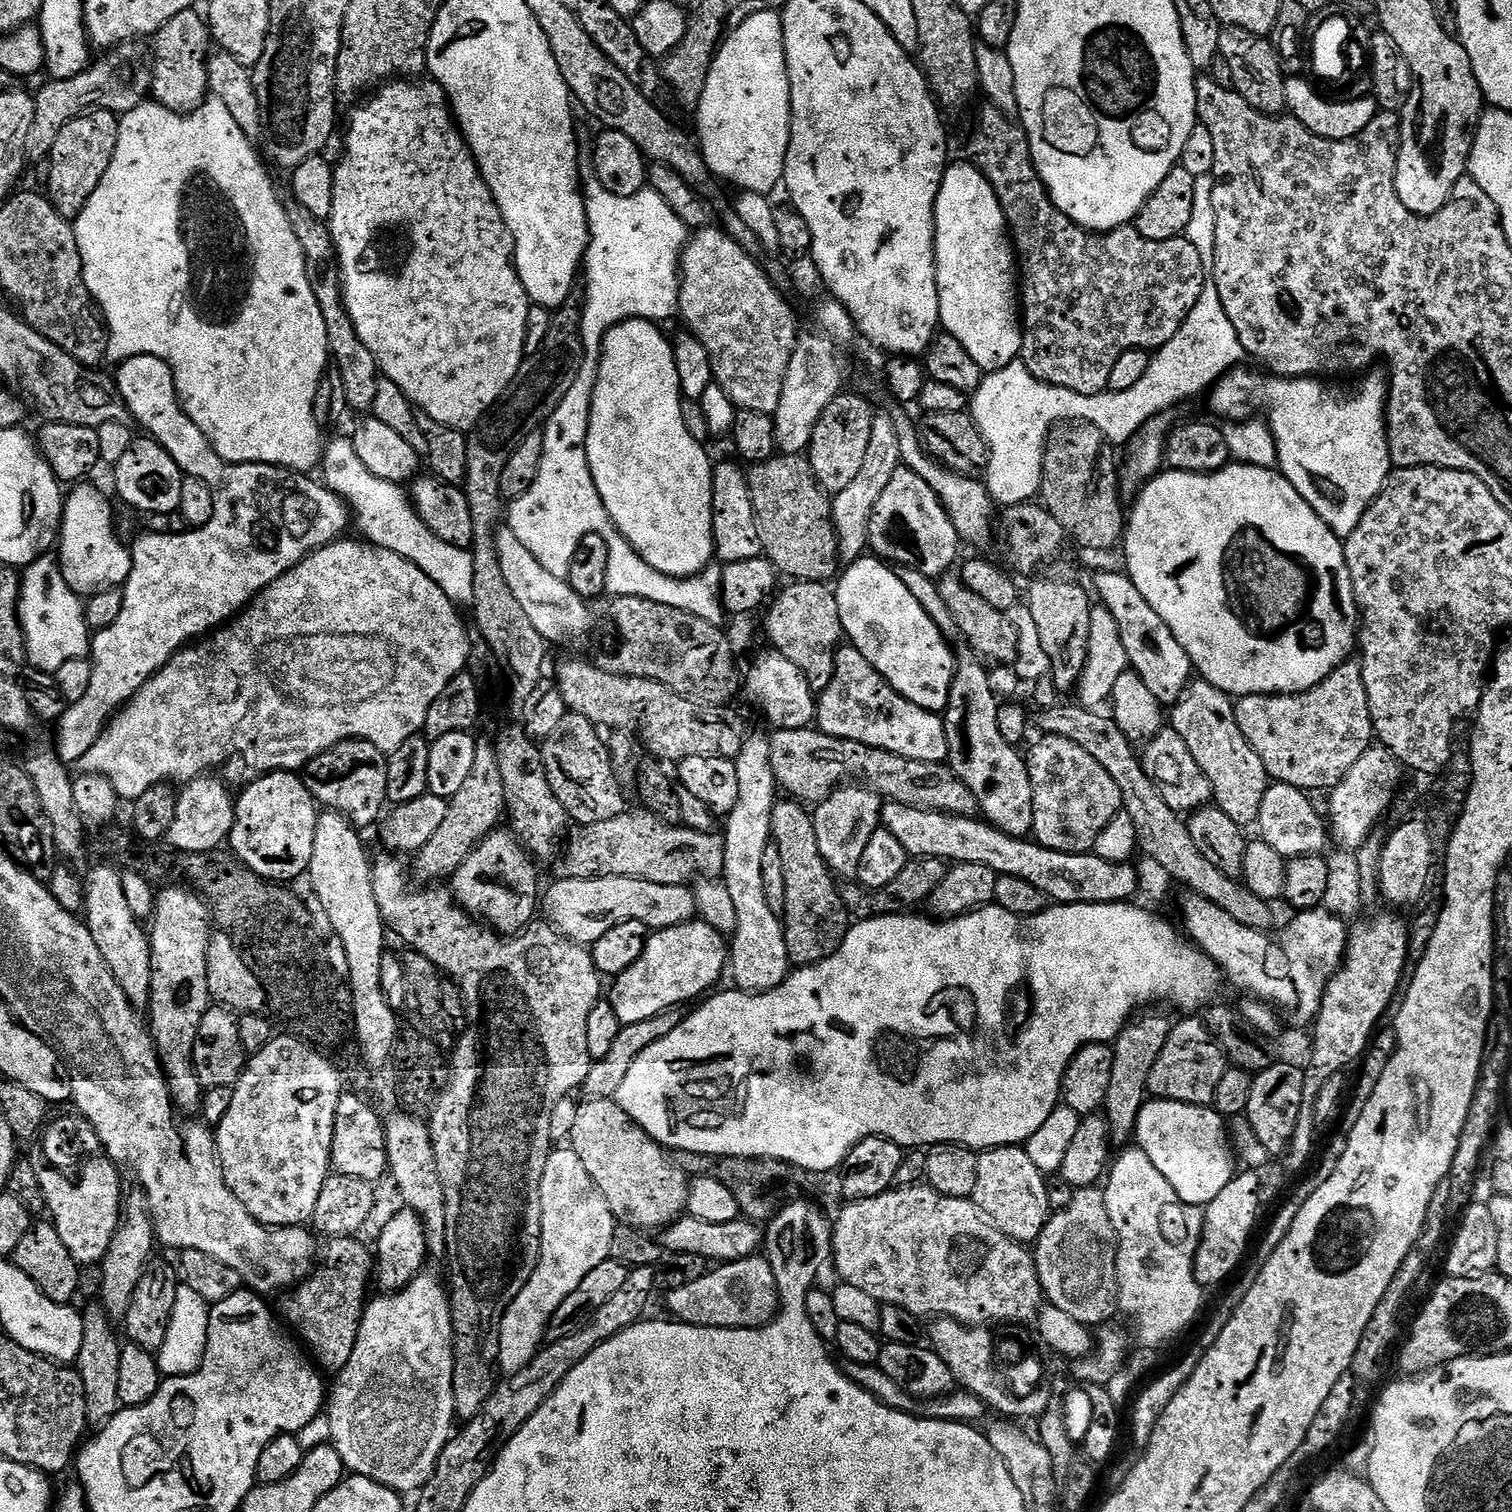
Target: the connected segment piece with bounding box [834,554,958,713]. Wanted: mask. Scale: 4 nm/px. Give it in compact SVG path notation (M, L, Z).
M865 554L845 568L848 569L845 572L843 569L835 581L834 591L838 618L842 618L844 634L851 647L857 648L862 658L866 658L866 662L870 662L870 666L874 666L902 698L914 702L914 706L943 713L956 677L958 661L953 645L948 645L951 643L940 633L938 626L934 626L930 614L918 606L914 594L902 586L885 561Z

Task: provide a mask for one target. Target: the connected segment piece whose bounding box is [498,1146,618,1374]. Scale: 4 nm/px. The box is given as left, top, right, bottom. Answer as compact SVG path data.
M570 1146L557 1147L549 1154L546 1170L542 1174L540 1197L542 1198L540 1261L530 1282L522 1290L522 1294L518 1294L518 1298L514 1298L510 1310L506 1310L500 1327L498 1368L501 1373L506 1372L505 1374L523 1370L541 1350L548 1335L548 1323L554 1310L558 1310L558 1306L562 1306L562 1302L566 1298L570 1298L570 1294L574 1294L574 1290L578 1290L578 1286L582 1286L582 1278L586 1278L586 1274L590 1274L590 1270L594 1270L594 1266L602 1266L602 1262L609 1259L610 1242L614 1242L614 1230L618 1227L618 1221L612 1215L606 1198L602 1198L598 1186L590 1178L590 1174L586 1174L586 1166L582 1166L582 1158L578 1158L578 1154L574 1154L574 1150Z

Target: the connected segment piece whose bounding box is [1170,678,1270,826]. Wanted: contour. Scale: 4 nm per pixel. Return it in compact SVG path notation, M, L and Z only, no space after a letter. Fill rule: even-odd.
M1193 679L1176 704L1171 705L1170 727L1173 732L1182 734L1182 742L1186 742L1190 754L1194 754L1194 762L1198 762L1202 774L1210 778L1215 807L1221 808L1226 818L1234 818L1238 825L1255 825L1260 818L1262 798L1266 798L1270 787L1270 777L1266 766L1262 766L1262 758L1254 754L1238 726L1233 697L1210 682Z

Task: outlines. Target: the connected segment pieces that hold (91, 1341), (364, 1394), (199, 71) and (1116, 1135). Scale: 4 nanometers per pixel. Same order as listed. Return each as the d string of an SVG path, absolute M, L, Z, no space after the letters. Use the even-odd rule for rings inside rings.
M103 1307L83 1309L84 1333L82 1350L74 1362L77 1374L82 1378L82 1390L86 1390L86 1418L89 1427L101 1428L118 1414L122 1407L118 1398L118 1365L122 1362L122 1340L116 1337L113 1321Z
M428 1275L416 1276L401 1292L377 1295L377 1300L374 1301L373 1299L365 1307L364 1317L358 1330L357 1344L354 1346L354 1354L350 1354L350 1362L346 1362L346 1366L335 1377L336 1385L333 1388L331 1385L330 1395L326 1400L326 1415L330 1418L330 1434L332 1435L330 1442L338 1450L345 1469L349 1473L365 1476L382 1486L393 1488L394 1491L401 1494L407 1494L407 1492L412 1492L411 1494L419 1493L425 1482L432 1477L442 1450L454 1435L452 1423L457 1423L458 1420L456 1407L454 1406L454 1362L456 1359L452 1349L452 1302L450 1292L445 1281L443 1284L438 1277Z
M189 10L182 14L174 14L166 26L162 26L156 31L154 43L156 43L156 60L151 61L152 65L152 86L150 96L155 103L166 106L175 112L185 114L193 112L204 103L209 95L208 91L208 57L214 48L212 33L203 15L199 16L199 11Z
M1139 1016L1125 1024L1112 1044L1114 1071L1110 1074L1110 1090L1106 1090L1102 1112L1108 1121L1112 1143L1116 1146L1127 1145L1135 1137L1139 1112L1150 1096L1150 1070L1154 1070L1154 1062L1158 1062L1158 1054L1162 1054L1162 1046L1166 1046L1166 1038L1170 1038L1173 1026L1173 1021L1164 1016Z

